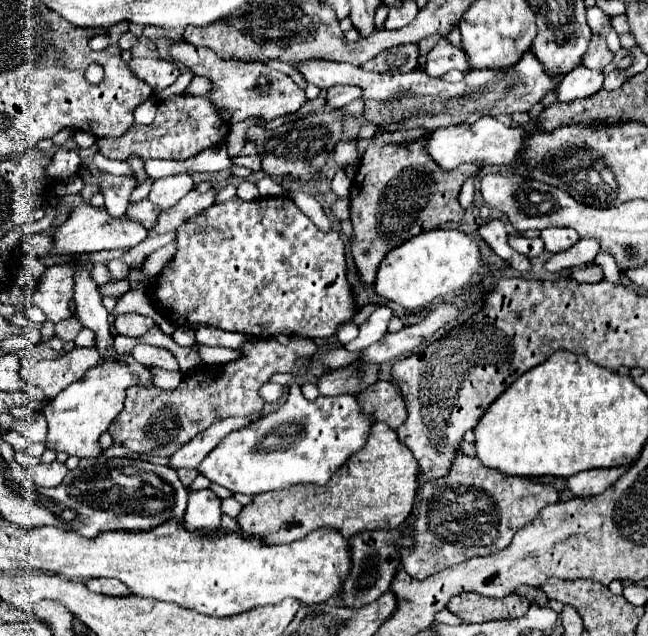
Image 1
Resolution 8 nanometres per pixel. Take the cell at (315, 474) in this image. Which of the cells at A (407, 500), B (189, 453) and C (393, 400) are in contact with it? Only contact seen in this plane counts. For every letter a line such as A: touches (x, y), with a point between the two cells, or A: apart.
A: touches (329, 478)
B: touches (222, 439)
C: touches (364, 409)

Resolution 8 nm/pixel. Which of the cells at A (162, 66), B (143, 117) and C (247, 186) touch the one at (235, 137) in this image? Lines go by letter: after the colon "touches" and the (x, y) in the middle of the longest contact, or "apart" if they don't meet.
A: apart
B: apart
C: apart

